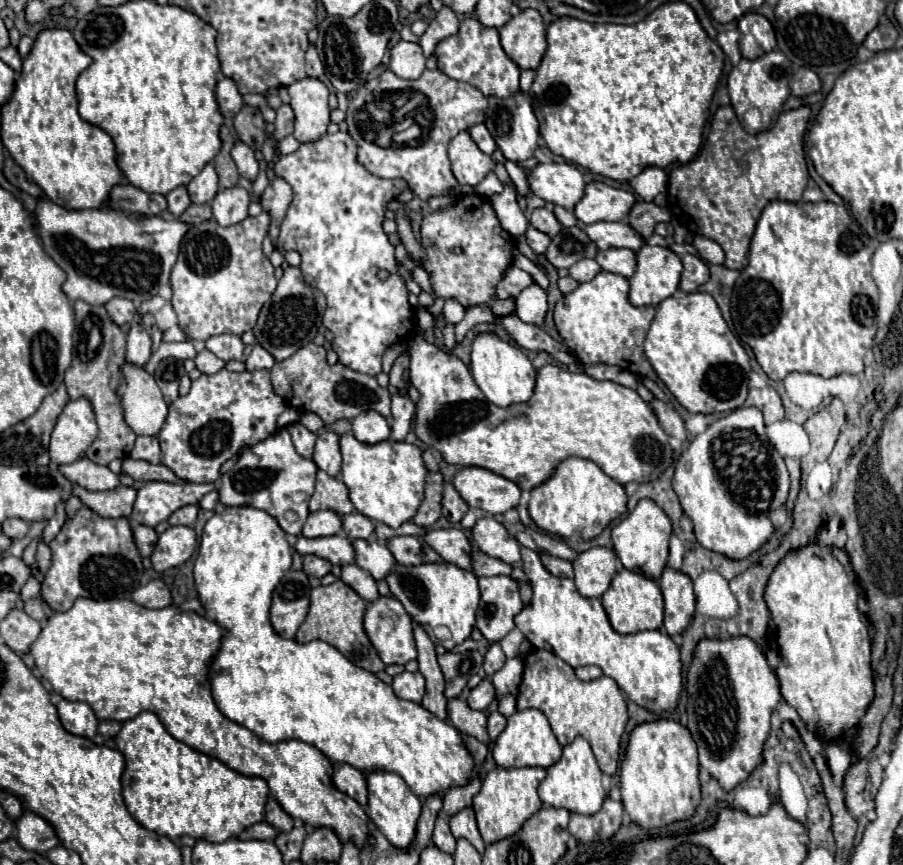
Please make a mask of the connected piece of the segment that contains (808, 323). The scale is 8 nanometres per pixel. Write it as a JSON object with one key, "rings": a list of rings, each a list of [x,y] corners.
{"rings":[[[774,200],[762,210],[762,216],[756,224],[756,232],[754,232],[754,238],[752,238],[752,244],[750,244],[750,262],[742,270],[742,274],[740,274],[740,278],[736,280],[736,286],[734,286],[732,324],[734,324],[738,338],[752,348],[758,364],[762,366],[762,370],[772,380],[784,380],[790,372],[810,372],[810,374],[818,374],[818,376],[824,376],[824,378],[832,378],[832,376],[838,376],[838,374],[860,374],[864,370],[864,356],[870,350],[870,346],[874,342],[874,334],[876,334],[878,288],[876,288],[872,274],[870,274],[870,270],[872,270],[870,258],[872,258],[874,250],[876,250],[874,240],[860,228],[860,224],[854,218],[851,218],[844,206],[838,206],[838,204],[832,204],[832,202],[810,204],[810,202],[780,202],[780,200]]]}

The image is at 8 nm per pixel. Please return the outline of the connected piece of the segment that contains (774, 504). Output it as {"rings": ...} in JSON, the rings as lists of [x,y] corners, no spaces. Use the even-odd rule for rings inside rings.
{"rings":[[[738,408],[690,442],[676,462],[672,486],[684,514],[694,522],[696,540],[712,552],[742,560],[774,534],[768,512],[770,508],[784,508],[790,478],[782,456],[766,436],[762,412],[758,408]]]}

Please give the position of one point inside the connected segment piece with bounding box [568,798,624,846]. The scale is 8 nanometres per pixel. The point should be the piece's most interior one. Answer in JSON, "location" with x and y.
{"location":[587,829]}

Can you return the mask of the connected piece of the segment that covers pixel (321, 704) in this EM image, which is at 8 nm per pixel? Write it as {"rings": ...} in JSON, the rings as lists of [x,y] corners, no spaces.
{"rings":[[[224,506],[204,526],[194,562],[194,580],[208,618],[226,628],[220,652],[210,670],[212,696],[220,712],[266,742],[294,738],[316,746],[332,762],[350,764],[362,772],[394,772],[418,798],[432,796],[432,792],[440,792],[442,796],[448,788],[468,784],[474,772],[474,758],[458,728],[436,718],[422,704],[398,698],[388,684],[354,666],[334,646],[322,640],[298,644],[296,640],[284,640],[274,632],[268,618],[272,592],[290,564],[292,550],[286,532],[280,528],[278,520],[264,510]]]}

